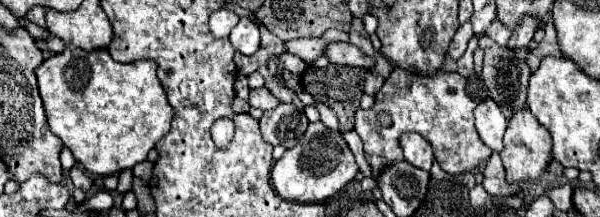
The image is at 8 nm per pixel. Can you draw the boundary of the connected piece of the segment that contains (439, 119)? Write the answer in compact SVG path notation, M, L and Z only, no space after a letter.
M394 68L390 78L384 82L384 86L380 88L380 92L376 94L376 102L370 110L358 110L356 112L356 132L360 134L360 138L364 140L364 154L366 160L372 168L372 178L378 180L378 176L392 164L398 164L404 160L402 150L398 146L398 138L404 132L418 132L420 136L424 136L430 146L434 148L434 156L438 160L438 164L444 168L444 172L448 174L464 174L470 172L472 168L476 168L478 162L488 160L492 150L480 140L476 128L474 128L474 108L476 102L466 94L466 80L458 74L458 72L446 72L440 70L434 76L418 76L418 74L410 74L408 70L402 68Z

